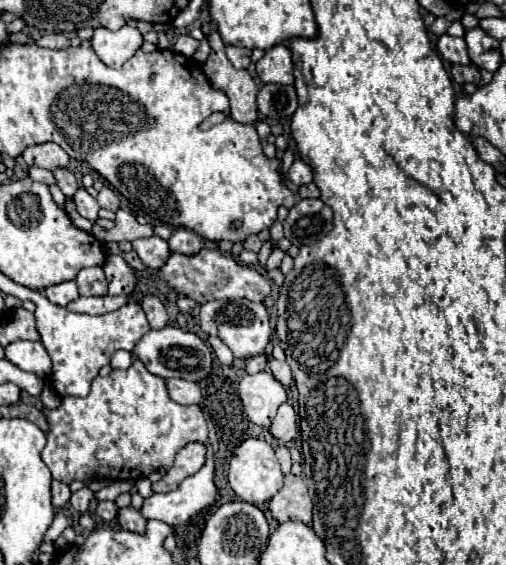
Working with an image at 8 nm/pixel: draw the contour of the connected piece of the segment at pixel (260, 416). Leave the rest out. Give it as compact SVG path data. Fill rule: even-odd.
M260 371L256 375L246 375L240 381L238 395L242 399L244 413L248 415L248 419L254 425L266 429L272 425L276 409L286 401L286 389L282 387L282 383L274 379L272 373L266 371Z

